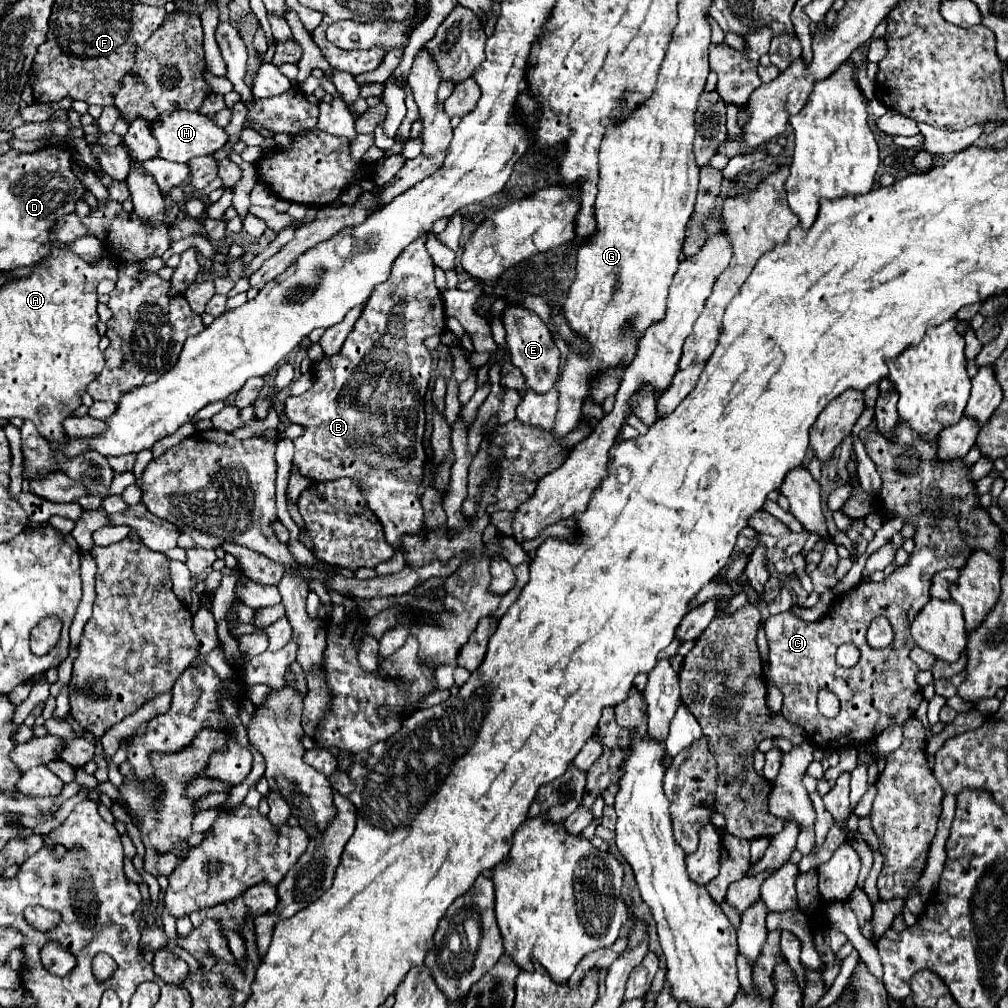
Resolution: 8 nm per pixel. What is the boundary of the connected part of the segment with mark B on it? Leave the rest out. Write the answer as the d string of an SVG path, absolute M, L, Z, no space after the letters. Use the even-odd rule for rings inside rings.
M421 236L419 240L411 242L403 252L401 256L397 258L397 262L393 264L393 270L391 270L391 276L389 280L385 280L381 286L377 286L377 290L373 290L373 294L369 296L369 302L365 304L359 320L355 322L351 334L347 336L343 348L339 354L335 356L329 356L325 358L323 362L319 364L313 364L313 376L315 376L315 384L311 390L307 390L305 394L297 396L297 398L287 398L285 400L285 414L291 422L297 422L297 424L303 424L305 426L305 434L295 438L295 458L293 458L293 466L297 466L299 474L313 480L313 482L327 482L327 480L337 480L337 478L353 478L359 486L361 486L361 492L365 494L365 500L367 500L367 506L371 508L371 512L379 518L383 530L385 530L385 540L399 548L401 546L401 538L405 534L423 534L423 528L425 528L425 522L423 522L423 508L421 508L421 502L417 498L417 488L419 488L419 482L423 478L423 462L425 462L425 452L423 452L423 432L425 432L425 412L423 412L423 398L425 398L425 390L427 390L427 384L429 384L429 378L431 378L431 354L429 350L423 346L423 340L427 336L433 336L433 334L441 334L445 330L445 306L443 306L443 298L441 298L441 292L437 290L435 286L435 280L433 280L433 260L431 256L427 254L425 250L425 236ZM357 448L373 448L373 450L381 450L381 452L375 452L375 454L381 454L381 460L373 460L373 452L371 450L357 450Z

